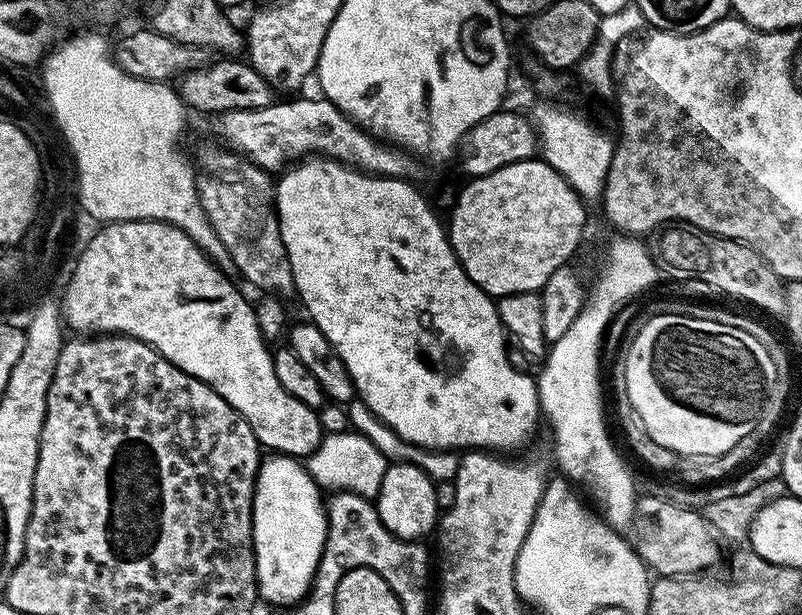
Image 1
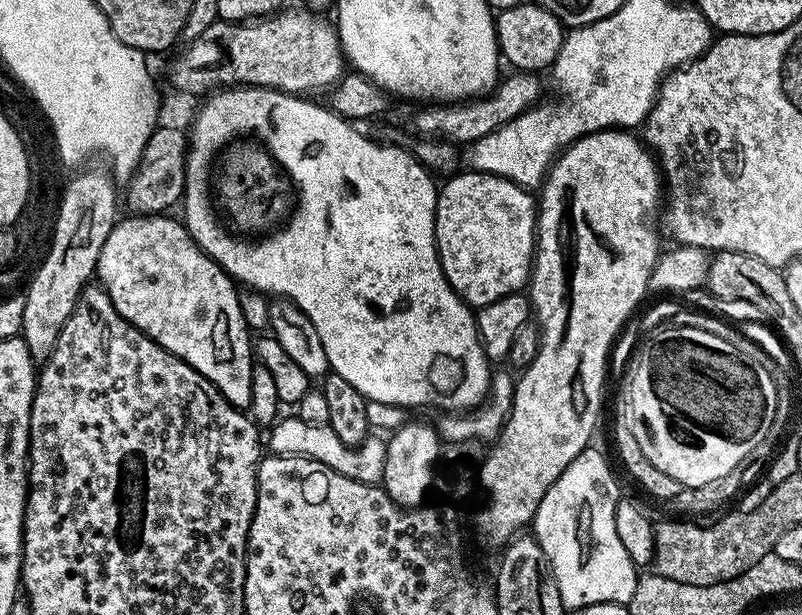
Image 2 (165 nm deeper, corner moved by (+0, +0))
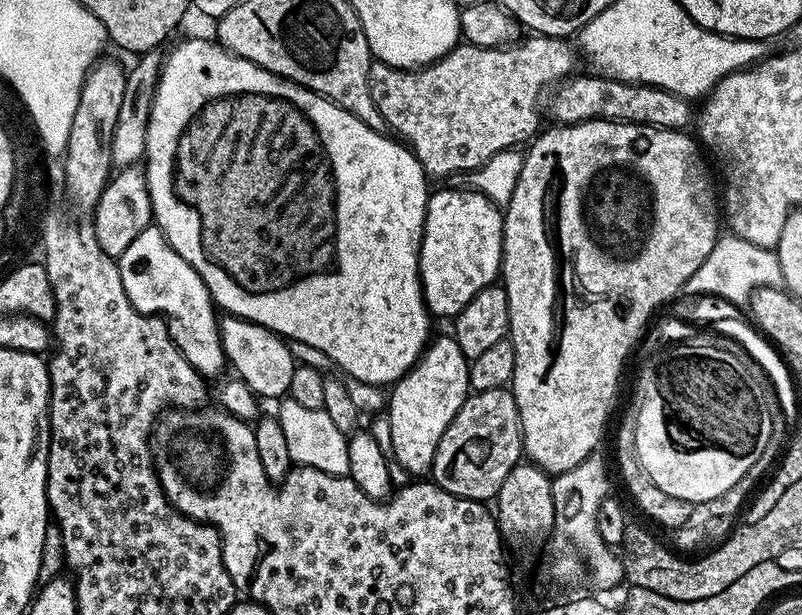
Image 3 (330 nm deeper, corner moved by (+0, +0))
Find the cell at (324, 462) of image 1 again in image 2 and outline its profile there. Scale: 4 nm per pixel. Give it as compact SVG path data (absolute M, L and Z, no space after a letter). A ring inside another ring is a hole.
M296 414L277 419L276 423L271 425L269 434L266 436L268 444L273 453L277 456L309 456L318 462L322 462L326 468L334 470L338 474L346 474L346 478L354 478L363 484L379 485L384 479L386 470L386 450L387 443L383 439L379 440L379 435L369 435L368 439L360 445L359 448L346 446L338 434L329 428L327 424L311 425L299 419Z

